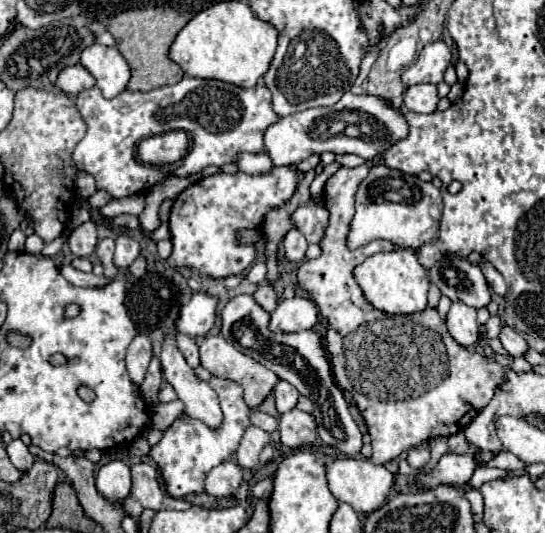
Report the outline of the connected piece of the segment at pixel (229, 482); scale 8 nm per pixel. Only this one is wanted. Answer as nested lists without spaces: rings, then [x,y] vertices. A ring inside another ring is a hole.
[[[225,460],[209,472],[205,480],[205,492],[211,496],[233,496],[241,480],[243,468],[233,460]]]

